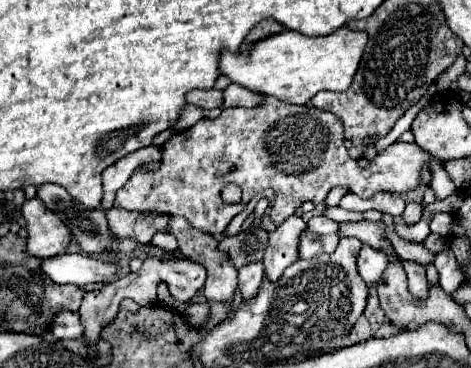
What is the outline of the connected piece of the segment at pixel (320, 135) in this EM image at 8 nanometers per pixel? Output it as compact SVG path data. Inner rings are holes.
M265 96L265 102L261 106L225 108L219 118L215 120L203 118L193 128L177 132L173 138L169 138L163 144L161 168L157 172L135 170L133 176L127 180L127 184L117 192L115 206L125 210L137 210L137 212L185 216L193 228L209 234L221 234L231 222L231 218L237 216L241 210L245 210L245 204L267 188L275 190L275 224L279 224L285 222L285 218L289 218L307 200L321 204L331 192L331 188L335 186L349 186L349 190L361 198L371 198L377 192L405 194L409 190L415 190L417 186L423 184L421 172L425 168L431 172L433 160L435 158L429 156L425 150L421 150L417 144L395 142L383 154L377 154L377 158L373 158L367 168L359 168L359 160L353 160L343 144L341 120L335 114L319 110L311 104L293 106L273 96ZM227 184L241 186L243 200L239 204L227 206L221 200L219 196L221 188Z

